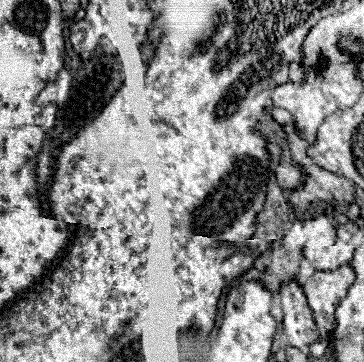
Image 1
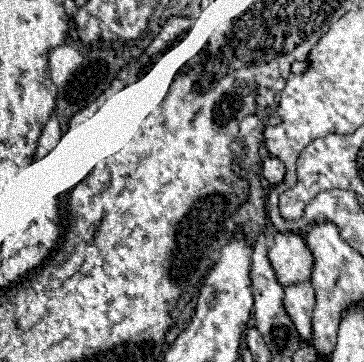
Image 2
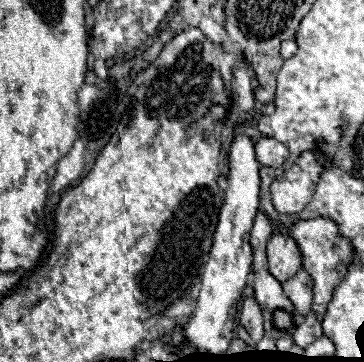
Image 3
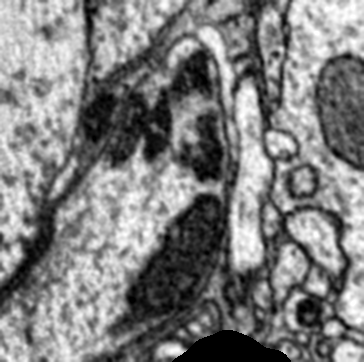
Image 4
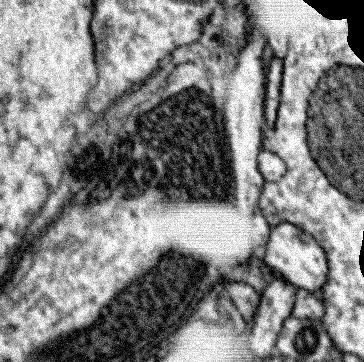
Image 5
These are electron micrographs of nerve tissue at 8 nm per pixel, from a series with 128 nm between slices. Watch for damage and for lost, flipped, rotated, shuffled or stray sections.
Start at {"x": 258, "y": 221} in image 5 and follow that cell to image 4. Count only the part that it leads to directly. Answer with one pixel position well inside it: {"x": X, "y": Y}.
{"x": 272, "y": 219}

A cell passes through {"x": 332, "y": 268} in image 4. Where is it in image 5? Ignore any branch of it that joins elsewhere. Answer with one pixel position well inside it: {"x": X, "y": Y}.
{"x": 292, "y": 252}

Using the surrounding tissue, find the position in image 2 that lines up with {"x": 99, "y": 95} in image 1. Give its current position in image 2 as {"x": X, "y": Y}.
{"x": 106, "y": 72}

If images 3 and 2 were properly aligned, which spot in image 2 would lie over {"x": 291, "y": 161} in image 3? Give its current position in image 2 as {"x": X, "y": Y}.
{"x": 288, "y": 173}

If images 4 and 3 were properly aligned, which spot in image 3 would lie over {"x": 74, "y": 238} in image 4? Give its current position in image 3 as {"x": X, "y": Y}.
{"x": 60, "y": 248}

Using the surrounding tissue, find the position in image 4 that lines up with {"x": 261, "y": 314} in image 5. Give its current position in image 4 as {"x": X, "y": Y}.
{"x": 267, "y": 290}

